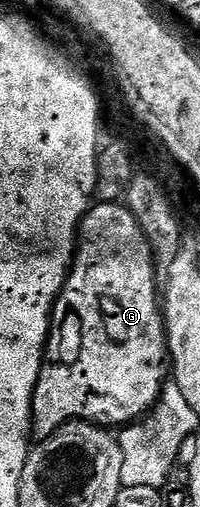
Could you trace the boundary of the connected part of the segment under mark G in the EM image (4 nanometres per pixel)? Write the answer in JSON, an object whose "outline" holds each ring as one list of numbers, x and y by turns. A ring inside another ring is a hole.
{"outline":[[121,203,94,204,81,221,73,267,53,305,49,339,43,354,45,362,33,392,31,433,34,438,51,436,67,421,124,427,144,418,156,405,161,388,167,383,167,366,171,361,156,271,153,249,133,212]]}

